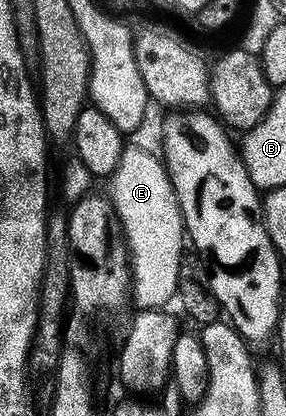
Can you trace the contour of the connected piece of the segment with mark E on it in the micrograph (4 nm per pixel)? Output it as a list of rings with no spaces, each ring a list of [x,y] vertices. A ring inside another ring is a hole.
[[[126,144],[119,155],[119,163],[107,178],[109,184],[107,200],[111,206],[112,216],[116,224],[117,221],[121,224],[121,233],[125,236],[123,245],[127,250],[127,264],[131,274],[131,301],[137,304],[135,306],[138,310],[164,310],[168,306],[168,301],[174,300],[179,263],[183,256],[181,241],[183,245],[185,225],[181,221],[181,208],[164,164],[159,160],[158,154],[153,153],[148,153],[141,145]]]

